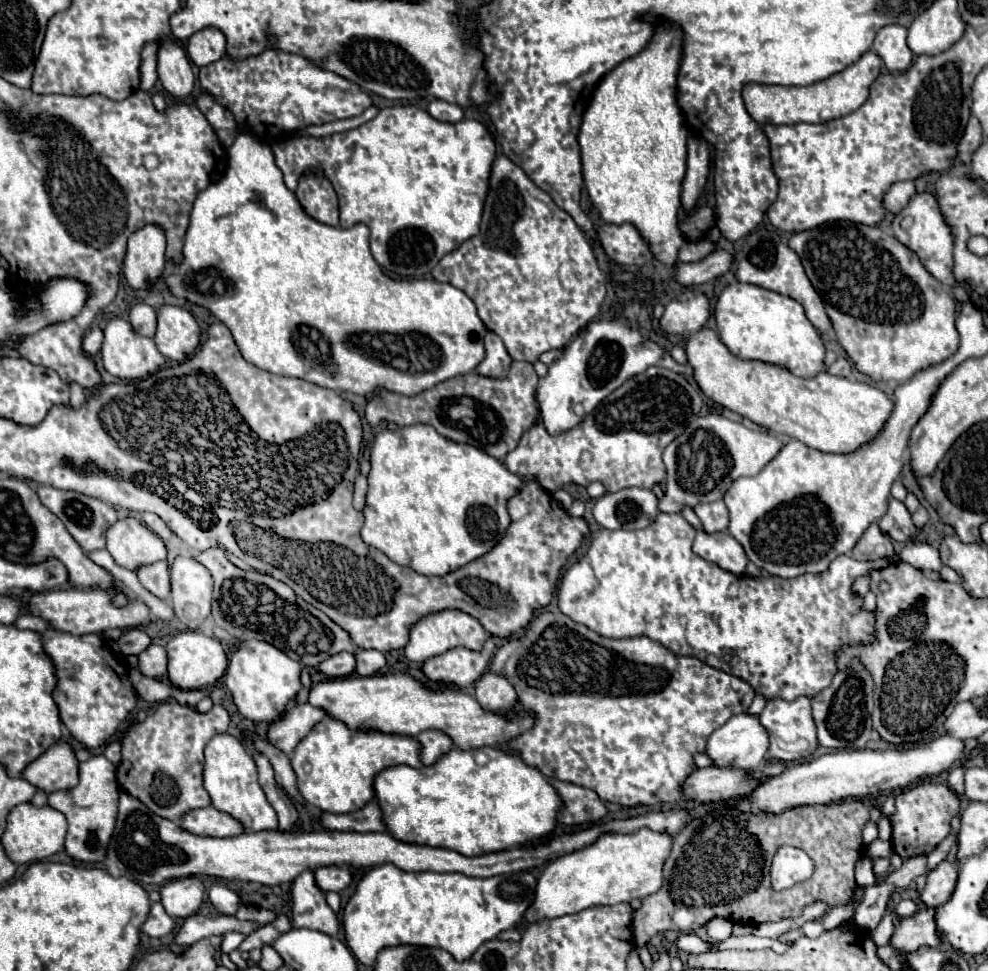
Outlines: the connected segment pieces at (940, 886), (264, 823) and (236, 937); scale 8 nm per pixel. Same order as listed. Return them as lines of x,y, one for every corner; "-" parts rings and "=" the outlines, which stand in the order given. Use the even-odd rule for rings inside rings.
943,860
941,864
937,864
935,870
927,872
927,884
923,890
919,890
919,902
923,902
927,908
945,904
955,888
955,880
957,880
955,866
=
217,734
205,748
203,786
211,796
211,806
235,816
243,824
243,832
277,830
277,814
267,802
261,786
257,784
257,768
251,754
241,742
229,734
=
227,932
227,934
223,934
221,952
229,954
231,950
237,950
237,948
239,948
239,944
243,942
243,938
245,938
245,934
239,934
239,932

